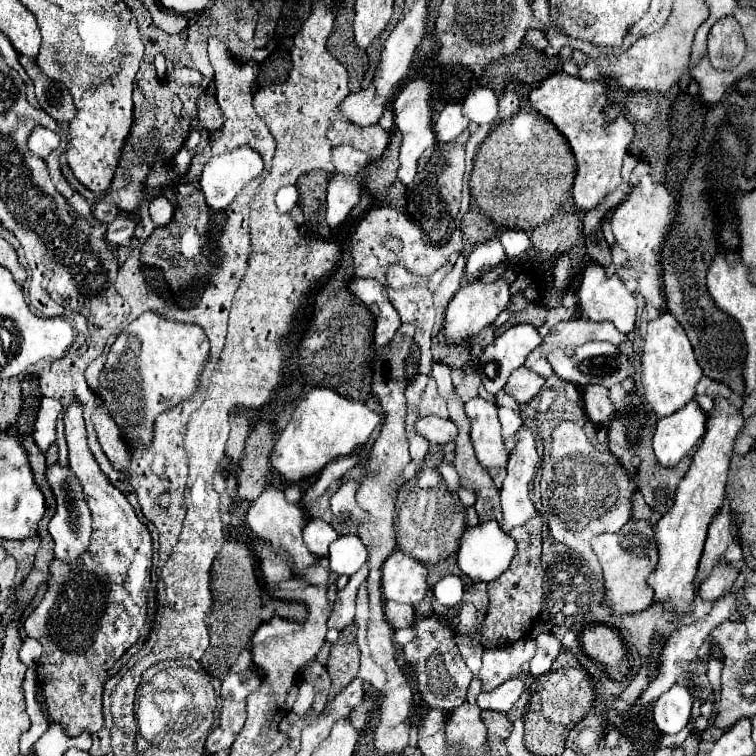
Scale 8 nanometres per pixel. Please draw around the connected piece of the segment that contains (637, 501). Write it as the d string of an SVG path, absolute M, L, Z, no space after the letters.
M639 491L633 493L631 505L633 505L633 507L631 507L631 519L633 519L633 521L649 521L649 523L655 523L655 521L657 521L657 519L653 519L655 513L645 505L643 495L641 495Z

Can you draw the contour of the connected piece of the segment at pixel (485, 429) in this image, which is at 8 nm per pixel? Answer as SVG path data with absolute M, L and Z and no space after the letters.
M475 397L465 403L465 409L471 421L471 443L473 443L477 461L487 469L503 467L509 455L501 439L497 405L481 397Z

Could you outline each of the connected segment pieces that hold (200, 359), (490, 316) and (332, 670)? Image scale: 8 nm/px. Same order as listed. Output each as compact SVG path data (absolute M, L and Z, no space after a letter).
M155 311L143 313L127 329L123 329L111 345L99 379L101 401L115 419L123 437L137 437L137 441L149 443L155 417L195 393L207 355L209 341L199 325L179 323Z
M497 279L493 283L479 283L473 281L457 291L445 311L445 335L451 343L465 343L467 337L479 333L483 327L491 325L501 311L509 305L509 283L505 279Z
M351 623L339 633L339 639L331 645L331 655L327 661L327 671L331 677L331 697L345 689L349 681L353 681L357 675L361 653L355 633L357 625Z

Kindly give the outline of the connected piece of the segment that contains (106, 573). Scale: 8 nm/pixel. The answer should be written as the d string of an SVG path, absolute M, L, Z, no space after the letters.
M79 403L71 405L65 413L65 437L69 445L69 469L83 485L85 501L93 519L93 533L87 551L75 561L59 561L55 559L49 567L49 589L43 601L35 607L35 611L25 619L23 629L29 637L37 639L43 645L43 655L37 661L37 681L43 689L45 705L55 723L63 727L63 731L73 737L79 733L97 733L103 727L103 711L101 711L101 695L103 683L107 681L107 671L115 661L139 639L141 629L147 619L147 591L149 591L149 571L153 557L153 539L149 529L137 519L133 507L125 499L125 495L115 489L109 479L101 473L97 461L93 459L87 447L83 409Z

